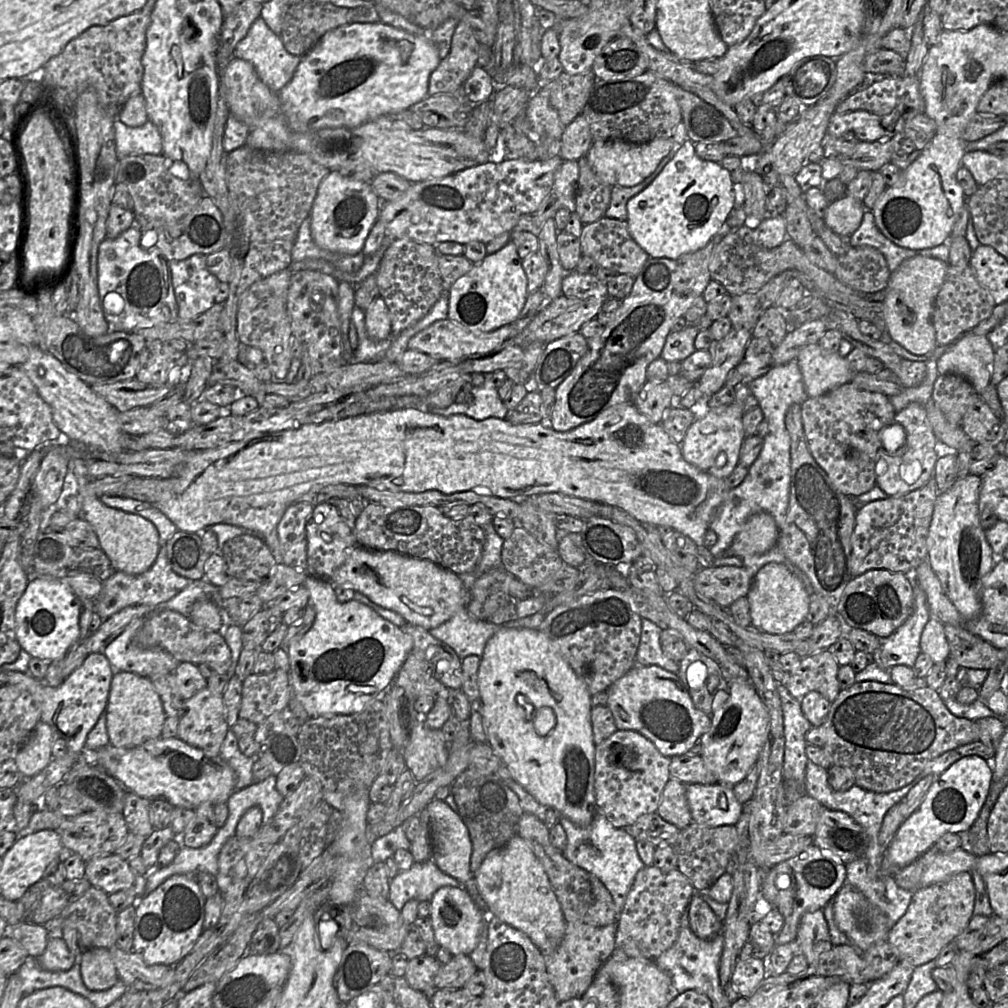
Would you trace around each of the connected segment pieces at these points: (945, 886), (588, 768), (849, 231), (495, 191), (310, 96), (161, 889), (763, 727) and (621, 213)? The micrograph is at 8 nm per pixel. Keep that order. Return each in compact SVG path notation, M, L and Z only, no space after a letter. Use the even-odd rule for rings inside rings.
M960 872L943 882L919 889L913 893L906 913L891 928L888 943L900 961L908 961L914 967L934 961L942 949L967 928L974 916L975 898L970 872Z
M501 627L486 643L484 652L480 657L478 671L478 682L480 690L480 700L482 703L482 716L484 718L484 727L487 735L487 743L492 747L496 755L502 760L512 774L512 778L517 781L526 791L528 791L538 802L554 809L559 817L566 817L576 825L588 826L597 811L595 800L595 743L593 739L593 730L591 723L591 699L584 681L575 673L569 663L563 658L561 653L552 645L548 637L539 629L527 628L509 628ZM541 707L550 707L556 715L556 726L547 735L540 736L535 731L533 720L537 711Z
M844 195L829 202L825 225L840 237L850 237L861 224L865 208L857 199Z
M555 155L547 160L528 161L506 158L501 162L487 161L442 178L411 183L398 199L382 202L379 218L389 236L437 245L444 241L467 244L472 241L489 243L504 232L511 232L523 214L533 214L551 192L554 174L564 160Z
M383 22L376 23L349 23L326 32L318 43L303 57L291 79L279 92L281 114L288 126L296 132L313 132L325 128L355 128L371 119L394 115L428 96L429 77L437 68L441 59L439 52L428 34L412 34Z
M172 875L137 901L132 950L148 965L176 965L203 931L206 897L199 883L190 875Z
M733 680L728 683L729 697L713 711L710 728L701 736L699 742L702 746L700 756L707 768L714 774L718 783L734 786L746 777L750 768L758 761L769 729L769 714L750 680Z
M674 141L672 149L660 161L657 168L647 176L642 182L635 186L612 186L611 199L609 206L605 212L605 217L618 219L621 221L627 220L626 204L630 198L644 190L651 182L659 175L665 165L674 157L676 152L682 147L683 144Z

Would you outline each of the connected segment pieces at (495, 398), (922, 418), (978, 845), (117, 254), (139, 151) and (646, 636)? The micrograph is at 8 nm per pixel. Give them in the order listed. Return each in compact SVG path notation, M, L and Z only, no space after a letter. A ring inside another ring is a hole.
M484 373L485 381L481 386L472 389L471 402L454 402L445 408L431 408L428 411L442 416L464 414L476 420L489 417L505 419L509 411L504 401L499 397L498 388L493 381L493 373Z
M911 402L906 408L897 413L895 415L894 423L891 423L889 427L891 428L894 424L901 426L904 430L905 442L898 450L890 452L886 449L889 446L888 438L885 439L883 443L885 448L882 446L879 449L878 458L882 459L886 463L886 470L877 477L876 485L878 485L889 496L902 496L923 487L930 478L934 478L934 470L938 460L935 446L938 440L927 418L925 407L918 402Z
M1000 780L991 784L990 791L986 801L980 811L980 814L974 824L966 834L962 836L962 847L966 851L976 856L982 856L990 853L987 824L990 812L1003 790L1003 785L1000 785Z
M133 225L115 239L104 239L98 249L98 293L110 330L136 332L178 320L178 306L169 261L155 246L141 246L142 232Z
M115 117L114 131L118 159L163 153L162 137L158 128L150 120L140 127L129 127Z
M643 618L640 644L636 654L636 664L640 666L657 665L665 670L678 673L680 665L669 658L662 650L660 636L662 629L652 621Z

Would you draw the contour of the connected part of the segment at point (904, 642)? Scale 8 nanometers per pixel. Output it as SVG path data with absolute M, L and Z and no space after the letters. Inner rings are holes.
M913 583L914 607L908 619L890 636L882 640L882 657L889 668L897 665L913 667L921 652L921 635L931 618L924 590Z

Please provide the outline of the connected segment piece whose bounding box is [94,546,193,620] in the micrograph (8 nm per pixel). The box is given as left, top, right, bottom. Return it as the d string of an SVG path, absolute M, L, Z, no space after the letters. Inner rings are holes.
M161 546L154 564L144 573L130 575L116 571L103 581L101 592L95 600L94 612L106 620L128 606L144 604L158 607L159 604L170 600L192 582L193 580L174 572L167 558L165 546Z

